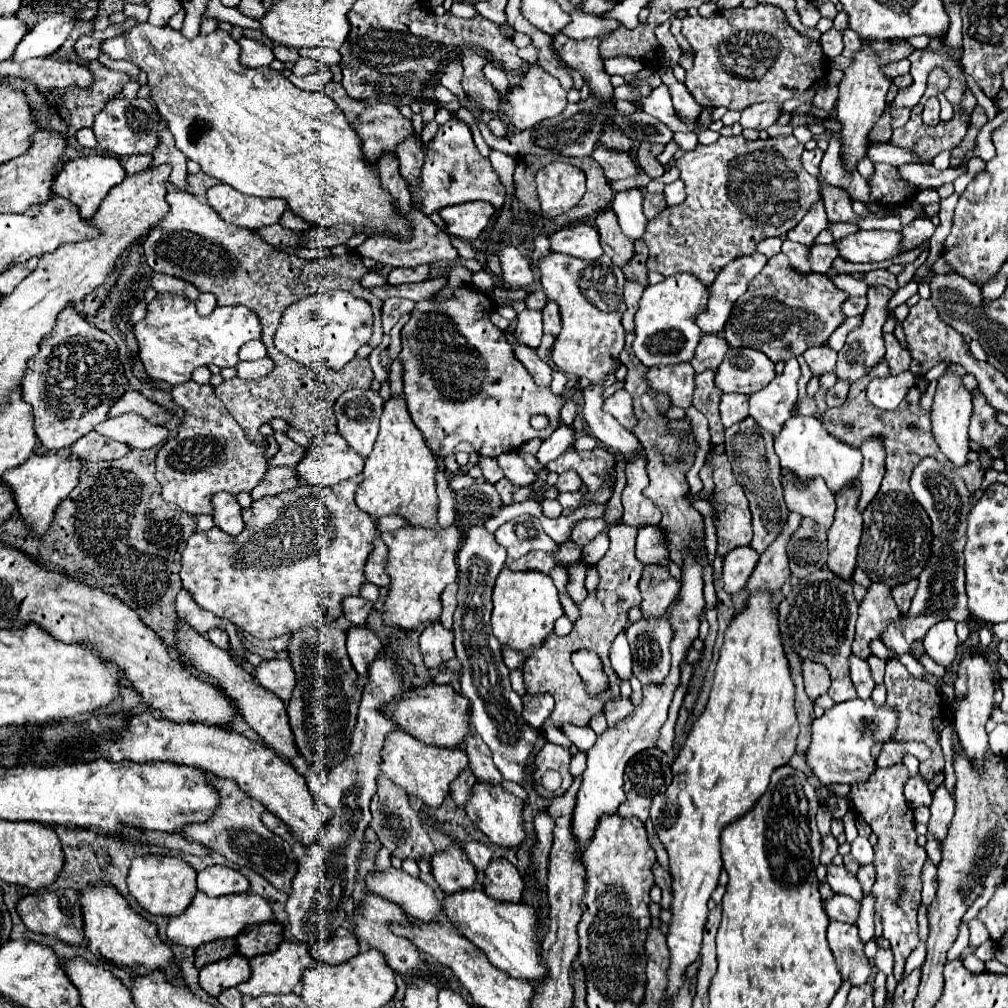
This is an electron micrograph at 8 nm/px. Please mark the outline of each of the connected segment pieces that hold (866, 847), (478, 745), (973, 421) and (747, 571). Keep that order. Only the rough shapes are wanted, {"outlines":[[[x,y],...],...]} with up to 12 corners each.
{"outlines":[[[868,838],[852,842],[852,856],[860,866],[874,862]],[[470,734],[466,754],[478,782],[502,784],[500,770],[492,762],[492,752]],[[974,396],[970,440],[988,448],[1006,436],[996,410]],[[750,546],[724,556],[724,590],[738,594],[760,554]]]}

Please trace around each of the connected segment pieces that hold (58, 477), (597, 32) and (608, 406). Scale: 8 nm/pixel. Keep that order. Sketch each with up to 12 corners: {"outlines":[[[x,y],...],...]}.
{"outlines":[[[32,454],[4,472],[36,536],[76,488],[84,460]],[[574,12],[562,34],[604,38],[620,22],[602,20],[592,14]],[[622,388],[604,400],[610,412],[624,428],[632,430],[632,396]]]}

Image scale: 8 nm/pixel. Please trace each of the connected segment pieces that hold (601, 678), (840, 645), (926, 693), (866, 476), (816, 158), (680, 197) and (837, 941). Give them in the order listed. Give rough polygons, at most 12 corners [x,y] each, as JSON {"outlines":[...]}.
{"outlines":[[[578,650],[572,664],[590,694],[608,688],[596,652]],[[826,566],[780,602],[782,640],[830,670],[834,702],[848,676],[858,602]],[[888,660],[888,706],[900,710],[896,742],[924,742],[930,760],[920,776],[930,784],[944,770],[934,722],[944,698]],[[864,440],[858,508],[864,510],[884,478],[884,440]],[[820,148],[802,154],[802,166],[812,176],[820,176],[824,152]],[[682,180],[668,184],[664,196],[668,206],[682,204],[686,196]],[[832,920],[828,944],[842,980],[868,982],[874,966],[858,926]]]}

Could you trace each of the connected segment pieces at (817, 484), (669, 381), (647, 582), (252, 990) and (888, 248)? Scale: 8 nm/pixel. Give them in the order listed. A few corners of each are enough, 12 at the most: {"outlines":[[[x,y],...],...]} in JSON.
{"outlines":[[[822,478],[800,490],[782,480],[788,510],[830,528],[836,498]],[[690,362],[652,368],[648,384],[670,394],[672,406],[692,406]],[[644,566],[644,616],[664,616],[680,592],[666,566]],[[283,941],[250,958],[246,996],[290,994],[306,968],[309,947]],[[858,230],[838,240],[848,262],[888,262],[906,252],[902,232]]]}

